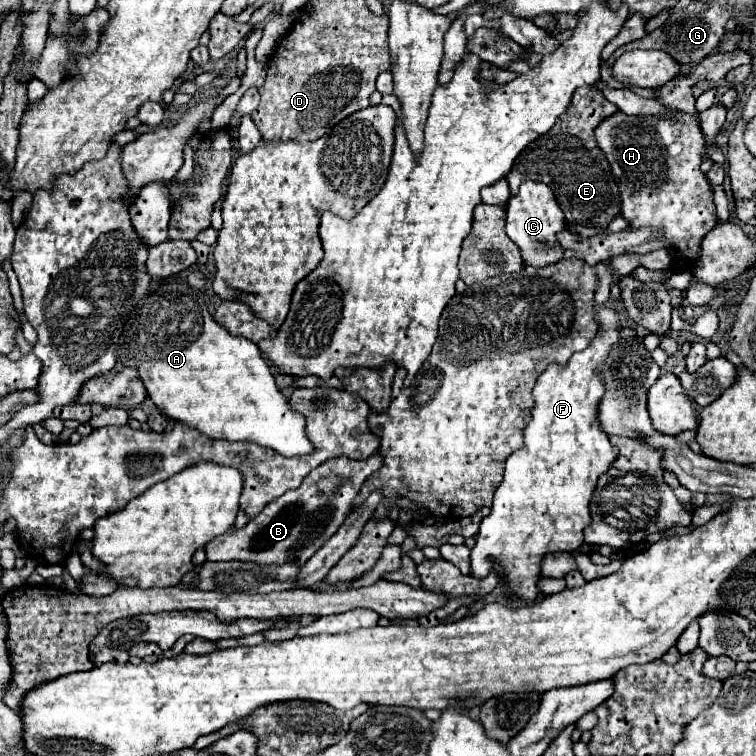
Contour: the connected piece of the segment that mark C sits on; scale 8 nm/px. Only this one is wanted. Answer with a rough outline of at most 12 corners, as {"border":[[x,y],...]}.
{"border":[[522,183],[506,235],[532,267],[564,255],[564,213],[550,187]]}

